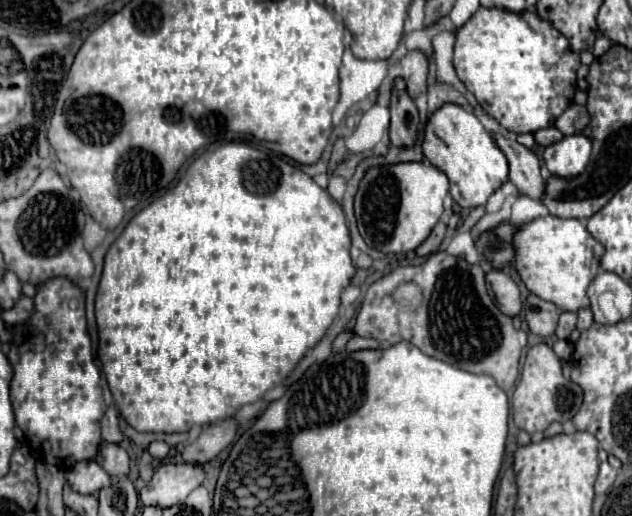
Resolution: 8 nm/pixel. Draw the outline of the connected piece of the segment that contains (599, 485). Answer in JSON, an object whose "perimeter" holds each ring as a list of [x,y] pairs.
{"perimeter":[[[602,462],[600,474],[598,474],[598,480],[596,480],[596,494],[604,494],[610,488],[610,484],[614,482],[614,478],[616,478],[616,470],[608,462]]]}

